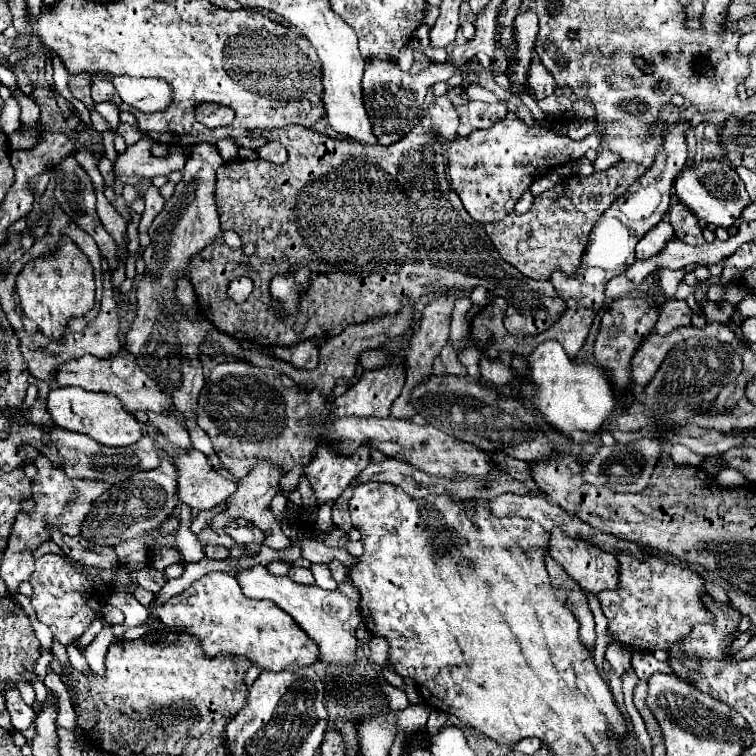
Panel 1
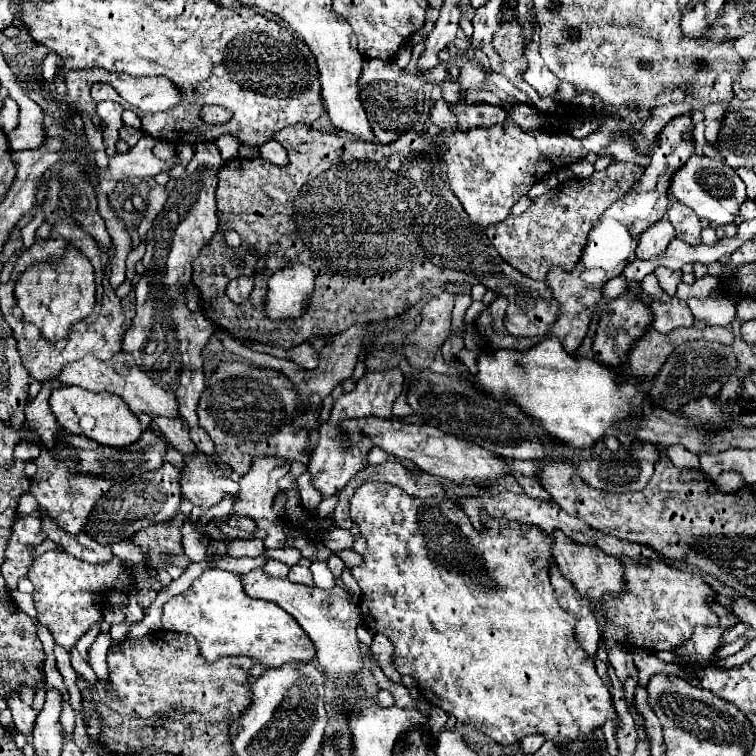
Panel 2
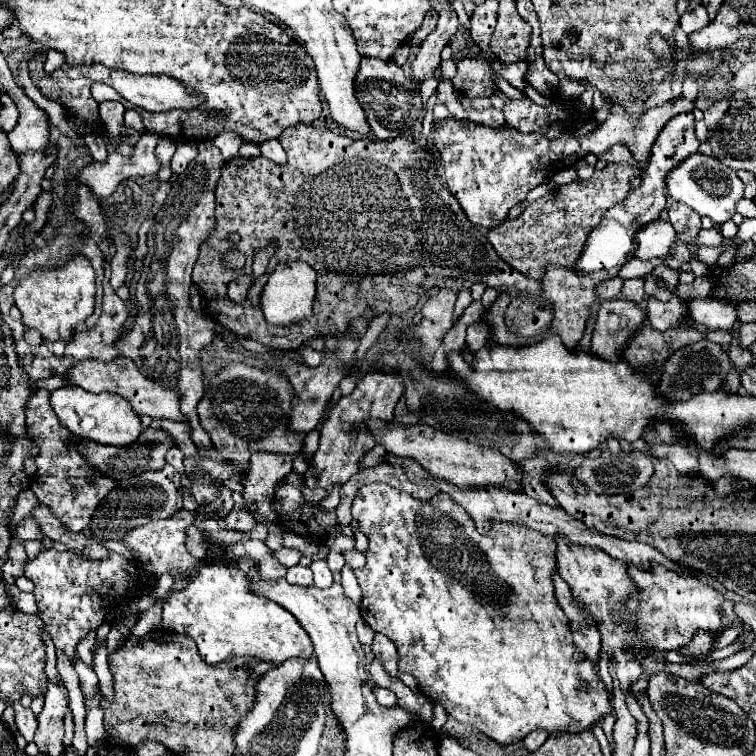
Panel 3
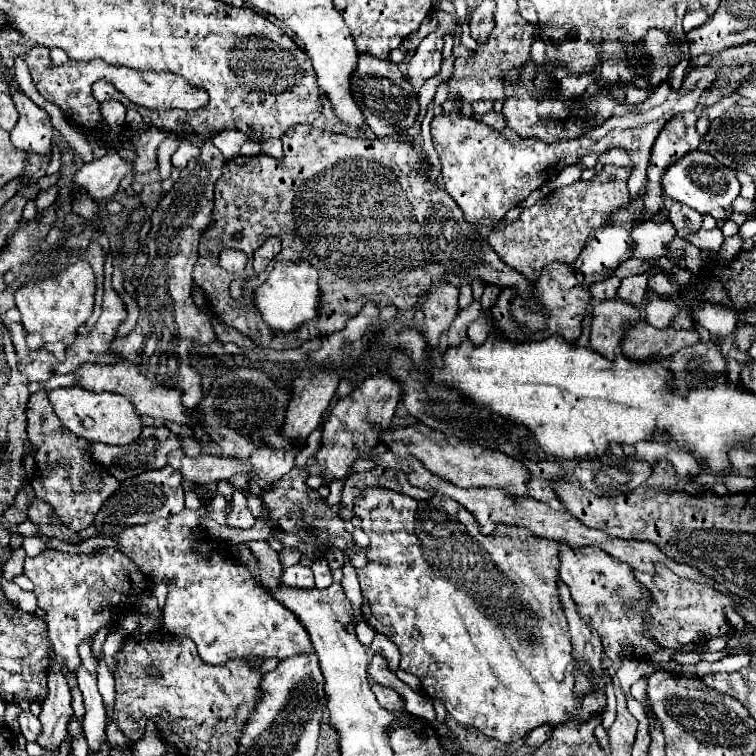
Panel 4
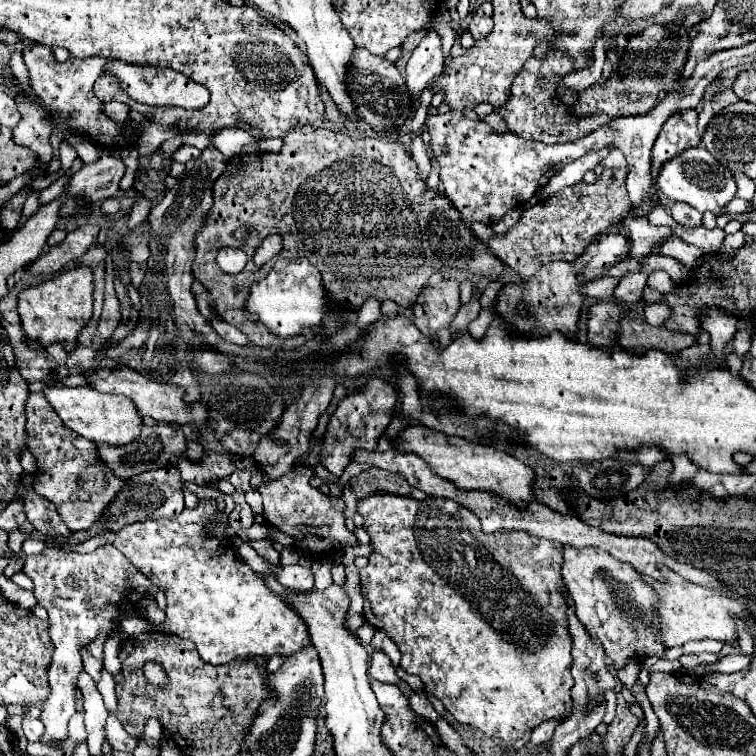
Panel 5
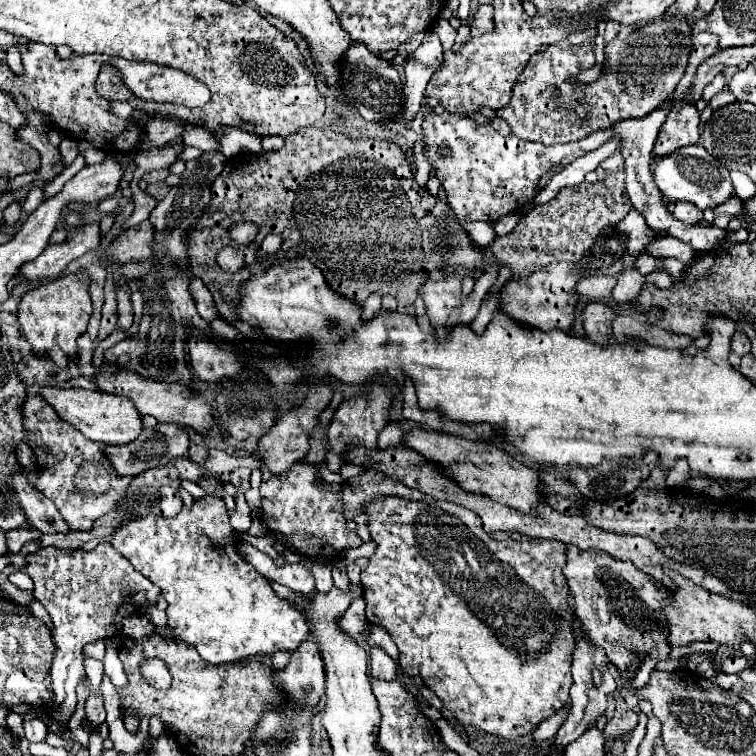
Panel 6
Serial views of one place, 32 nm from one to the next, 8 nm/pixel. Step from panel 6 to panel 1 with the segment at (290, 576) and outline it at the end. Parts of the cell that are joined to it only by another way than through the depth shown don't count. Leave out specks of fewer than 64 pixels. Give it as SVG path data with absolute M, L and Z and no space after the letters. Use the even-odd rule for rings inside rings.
M292 566L288 578L298 584L314 584L314 576L312 576L310 568L302 568L302 566Z

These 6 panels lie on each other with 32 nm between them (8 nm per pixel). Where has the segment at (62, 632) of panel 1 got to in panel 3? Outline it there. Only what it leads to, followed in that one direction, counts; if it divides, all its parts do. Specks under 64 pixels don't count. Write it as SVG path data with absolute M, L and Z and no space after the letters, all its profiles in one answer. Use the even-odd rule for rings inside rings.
M42 550L34 560L26 562L26 578L34 582L34 596L38 602L40 618L44 620L44 628L50 634L56 650L62 650L70 662L76 662L76 646L82 638L86 638L90 632L98 630L104 622L108 622L110 610L116 610L116 606L124 606L124 590L136 590L134 582L140 582L140 572L132 560L126 560L124 556L110 552L102 560L88 560L84 556L72 554L72 552L58 552L58 550Z

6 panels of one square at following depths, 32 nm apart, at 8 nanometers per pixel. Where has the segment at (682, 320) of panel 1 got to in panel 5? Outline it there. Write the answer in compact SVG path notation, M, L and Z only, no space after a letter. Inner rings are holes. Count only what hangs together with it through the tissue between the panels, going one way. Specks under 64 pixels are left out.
M652 304L644 310L644 316L646 320L652 324L652 326L662 326L662 322L666 320L668 316L668 308L664 308L662 304Z

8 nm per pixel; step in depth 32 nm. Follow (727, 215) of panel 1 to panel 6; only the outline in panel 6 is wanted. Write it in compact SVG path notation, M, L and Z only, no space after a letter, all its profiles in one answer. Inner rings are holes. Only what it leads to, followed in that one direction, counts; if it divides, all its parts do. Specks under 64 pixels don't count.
M700 144L682 146L668 156L654 156L652 154L650 174L664 198L668 198L670 202L678 202L678 200L694 202L700 210L704 210L708 206L714 208L722 202L726 202L734 194L732 182L728 178L728 170L718 160L714 160Z

